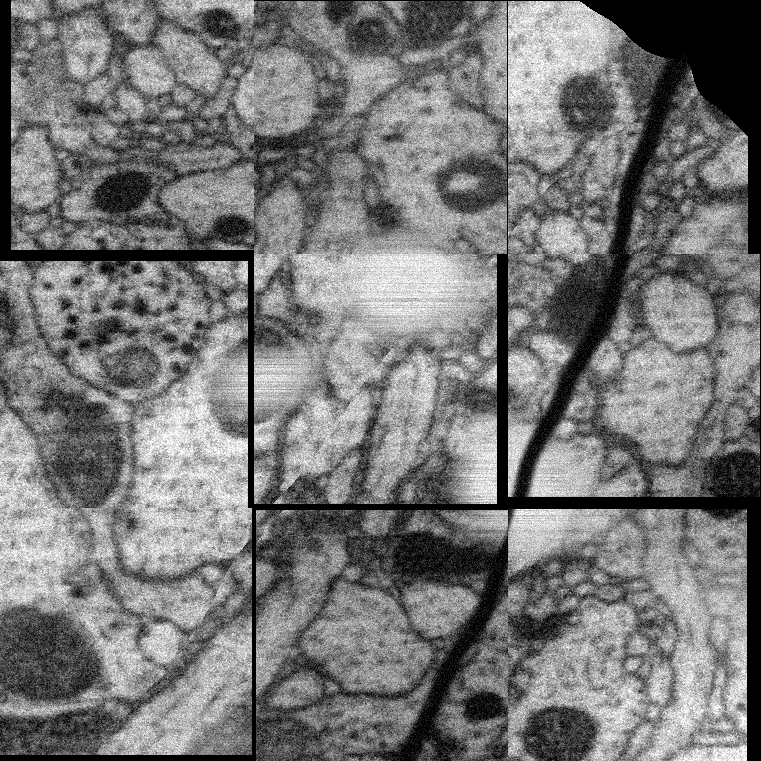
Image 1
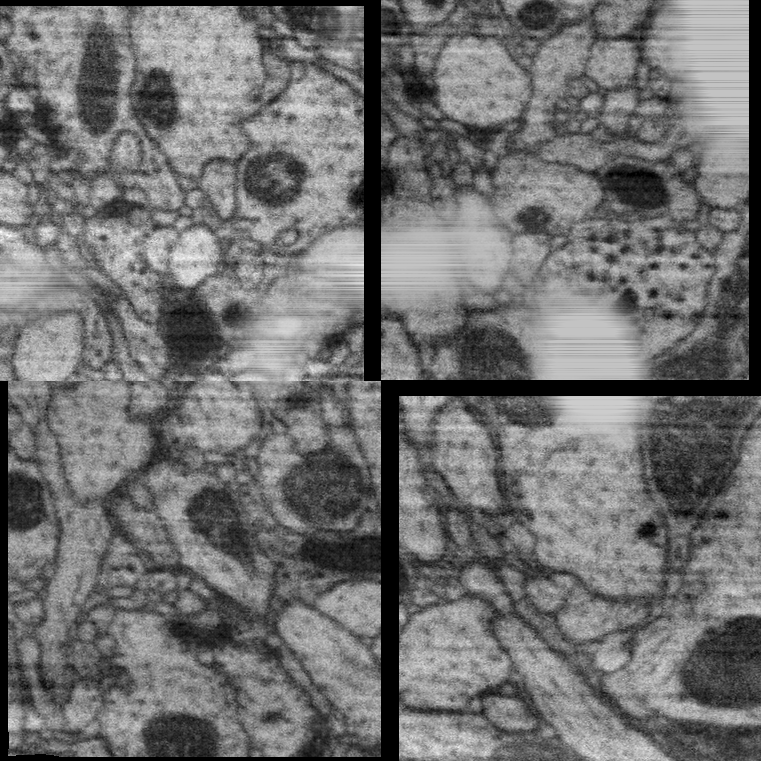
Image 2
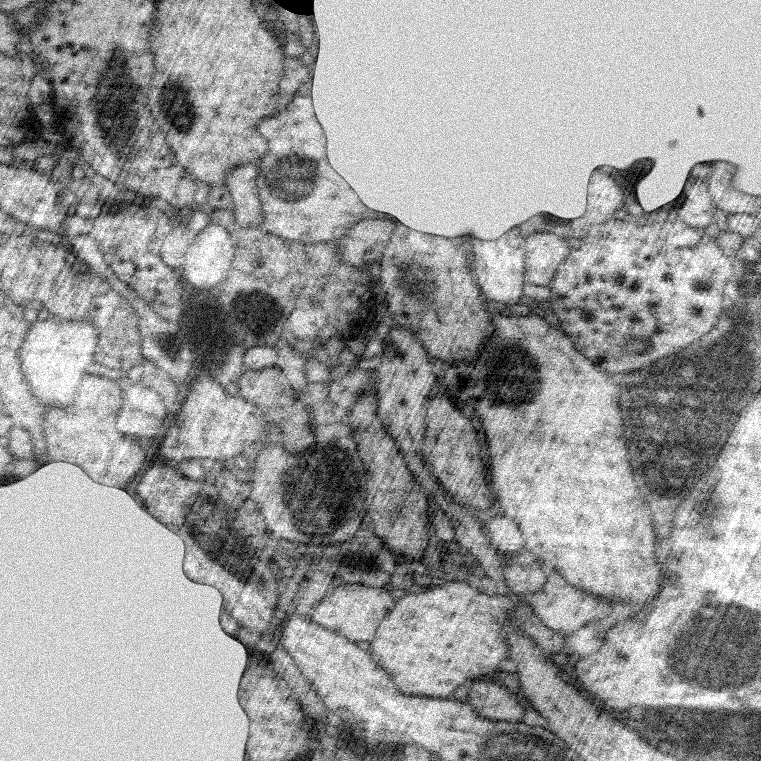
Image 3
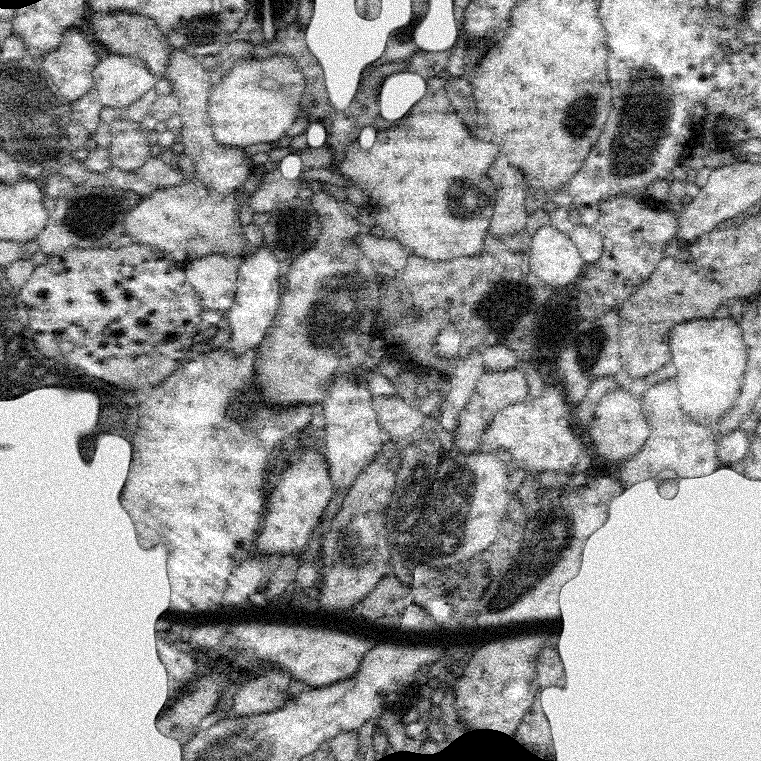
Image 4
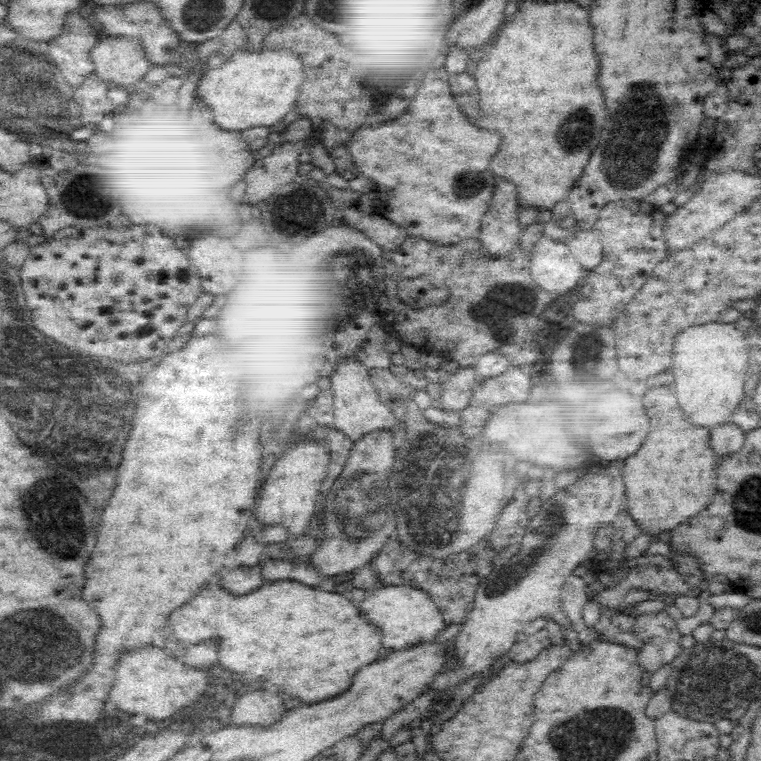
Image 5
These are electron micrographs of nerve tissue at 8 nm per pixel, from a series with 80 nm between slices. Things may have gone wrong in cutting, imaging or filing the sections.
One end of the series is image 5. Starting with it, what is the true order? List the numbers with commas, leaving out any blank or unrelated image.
5, 4, 3, 2, 1

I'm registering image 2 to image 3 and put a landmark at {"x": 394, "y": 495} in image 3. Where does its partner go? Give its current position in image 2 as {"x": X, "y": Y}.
{"x": 412, "y": 510}

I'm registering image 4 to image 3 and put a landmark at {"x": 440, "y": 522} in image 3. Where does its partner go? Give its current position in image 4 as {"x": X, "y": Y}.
{"x": 314, "y": 562}

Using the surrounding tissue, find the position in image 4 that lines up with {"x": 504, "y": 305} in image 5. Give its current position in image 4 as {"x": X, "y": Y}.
{"x": 506, "y": 300}

